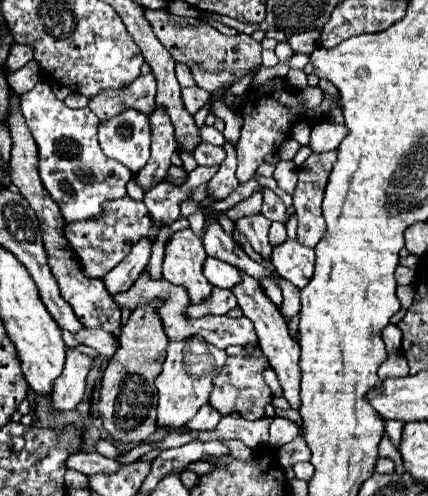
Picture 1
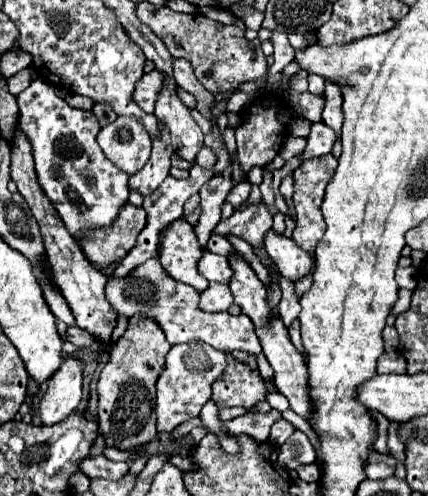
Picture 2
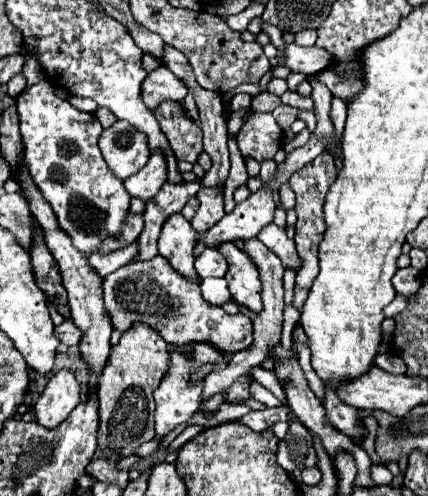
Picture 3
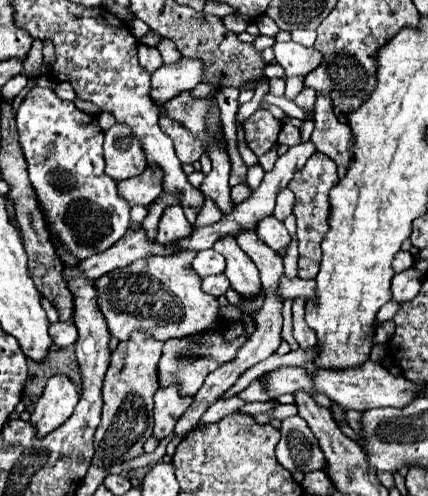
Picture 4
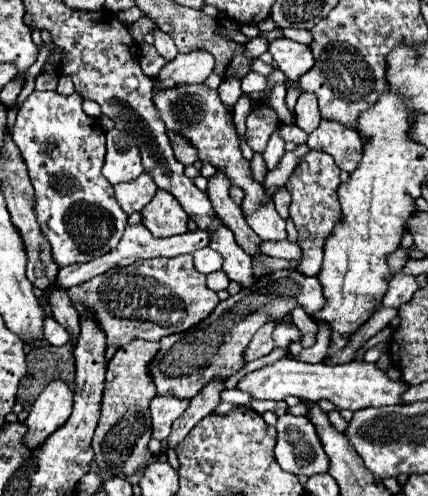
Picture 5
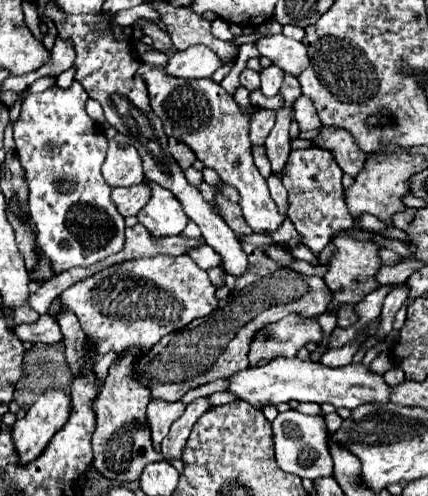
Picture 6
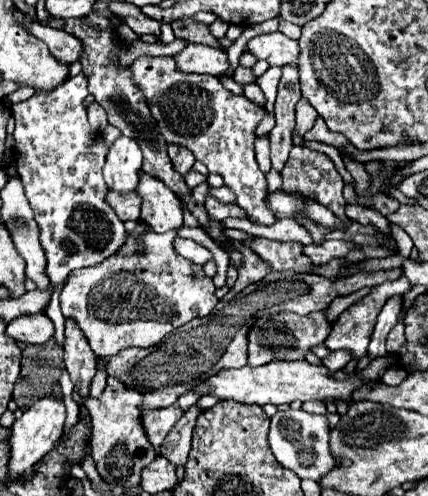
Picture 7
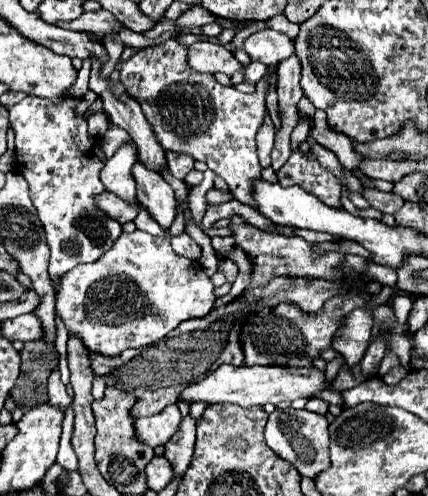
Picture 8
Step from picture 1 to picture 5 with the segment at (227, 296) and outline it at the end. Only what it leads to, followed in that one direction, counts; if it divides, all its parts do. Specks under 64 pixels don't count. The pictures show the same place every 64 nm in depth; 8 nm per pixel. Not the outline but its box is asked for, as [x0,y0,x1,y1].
[208,272,228,292]

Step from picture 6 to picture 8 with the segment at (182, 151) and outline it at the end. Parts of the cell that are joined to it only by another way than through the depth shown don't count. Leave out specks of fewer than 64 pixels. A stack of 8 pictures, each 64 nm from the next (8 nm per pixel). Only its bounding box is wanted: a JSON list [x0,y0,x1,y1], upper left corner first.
[166,152,194,180]

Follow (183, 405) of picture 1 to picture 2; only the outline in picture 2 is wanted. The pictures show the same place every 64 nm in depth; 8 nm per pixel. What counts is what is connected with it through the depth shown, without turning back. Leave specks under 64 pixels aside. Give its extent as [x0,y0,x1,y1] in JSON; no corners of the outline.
[156,342,226,432]

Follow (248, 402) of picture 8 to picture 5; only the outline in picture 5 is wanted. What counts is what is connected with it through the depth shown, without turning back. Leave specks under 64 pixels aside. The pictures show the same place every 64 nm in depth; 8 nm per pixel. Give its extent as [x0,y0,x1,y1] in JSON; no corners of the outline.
[236,356,406,412]

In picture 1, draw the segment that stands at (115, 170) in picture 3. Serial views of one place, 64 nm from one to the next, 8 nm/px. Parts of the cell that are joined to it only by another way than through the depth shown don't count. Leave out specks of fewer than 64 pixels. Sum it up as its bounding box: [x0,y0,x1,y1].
[98,110,150,174]

